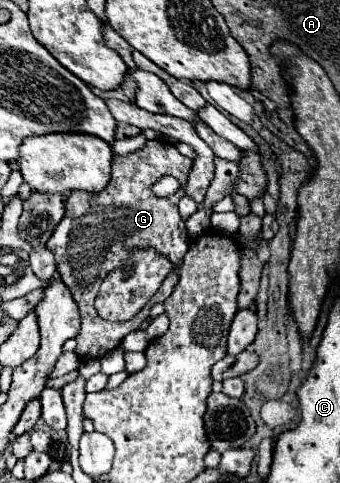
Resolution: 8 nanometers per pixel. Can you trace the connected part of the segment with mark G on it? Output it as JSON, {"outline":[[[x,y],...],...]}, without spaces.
{"outline":[[[148,141],[146,147],[132,151],[124,157],[114,155],[112,159],[112,179],[108,187],[100,193],[86,193],[86,191],[72,191],[66,199],[66,215],[58,223],[56,231],[48,239],[48,249],[56,255],[56,263],[60,263],[60,277],[64,285],[70,289],[72,297],[76,299],[82,315],[82,329],[76,335],[78,347],[76,353],[84,359],[100,359],[112,349],[116,349],[122,339],[140,329],[144,319],[150,313],[150,307],[154,303],[166,301],[176,283],[178,273],[172,271],[164,285],[158,289],[158,293],[152,297],[152,303],[148,303],[134,319],[124,323],[110,323],[98,317],[94,309],[94,297],[100,287],[100,283],[106,279],[106,275],[114,267],[126,267],[128,257],[136,249],[148,249],[154,247],[160,255],[168,255],[168,259],[180,267],[184,261],[184,255],[190,247],[190,237],[186,233],[186,225],[178,213],[178,201],[184,197],[184,187],[180,187],[170,197],[156,197],[152,193],[152,185],[166,175],[176,177],[182,185],[188,179],[188,173],[192,169],[192,159],[178,153],[178,149],[172,143],[166,141]]]}

